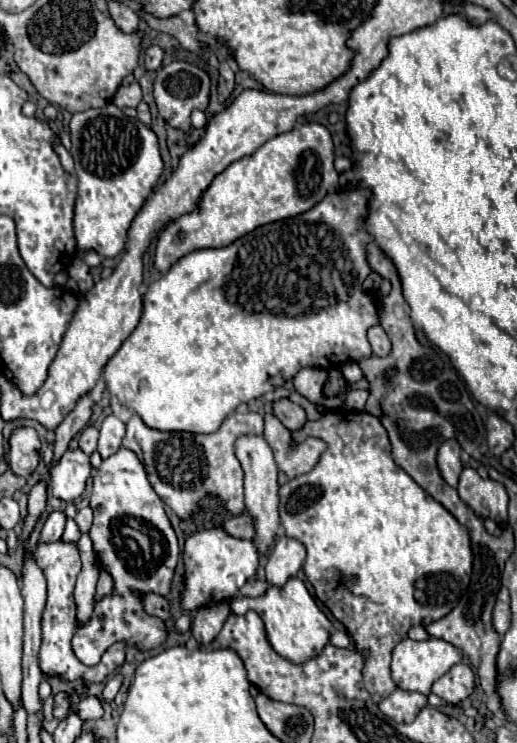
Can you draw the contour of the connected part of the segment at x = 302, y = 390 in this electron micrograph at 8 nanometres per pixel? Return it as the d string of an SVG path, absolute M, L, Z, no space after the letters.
M303 368L293 378L295 390L315 404L321 400L325 380L327 380L327 370L323 370L323 368Z

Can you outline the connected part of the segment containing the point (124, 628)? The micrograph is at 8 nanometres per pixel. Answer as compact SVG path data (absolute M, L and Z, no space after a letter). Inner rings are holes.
M121 448L99 466L89 506L93 510L93 526L89 530L93 552L101 564L99 568L111 574L113 592L95 602L89 626L79 628L73 636L73 652L83 664L95 666L115 642L125 642L139 650L151 650L165 642L167 626L161 618L145 612L143 594L169 594L179 562L179 544L165 506L147 480L143 464L127 448Z

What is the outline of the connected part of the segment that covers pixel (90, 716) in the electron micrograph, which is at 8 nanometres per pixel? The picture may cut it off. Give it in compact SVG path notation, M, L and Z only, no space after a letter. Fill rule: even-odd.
M83 696L77 704L77 714L83 720L97 720L103 716L103 702L97 696Z

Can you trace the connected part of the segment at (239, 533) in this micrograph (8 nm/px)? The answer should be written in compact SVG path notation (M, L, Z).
M241 514L241 516L233 516L229 520L225 520L221 524L221 528L229 534L229 536L235 536L235 538L241 538L241 540L251 540L255 530L253 530L253 520L247 516L247 514Z

